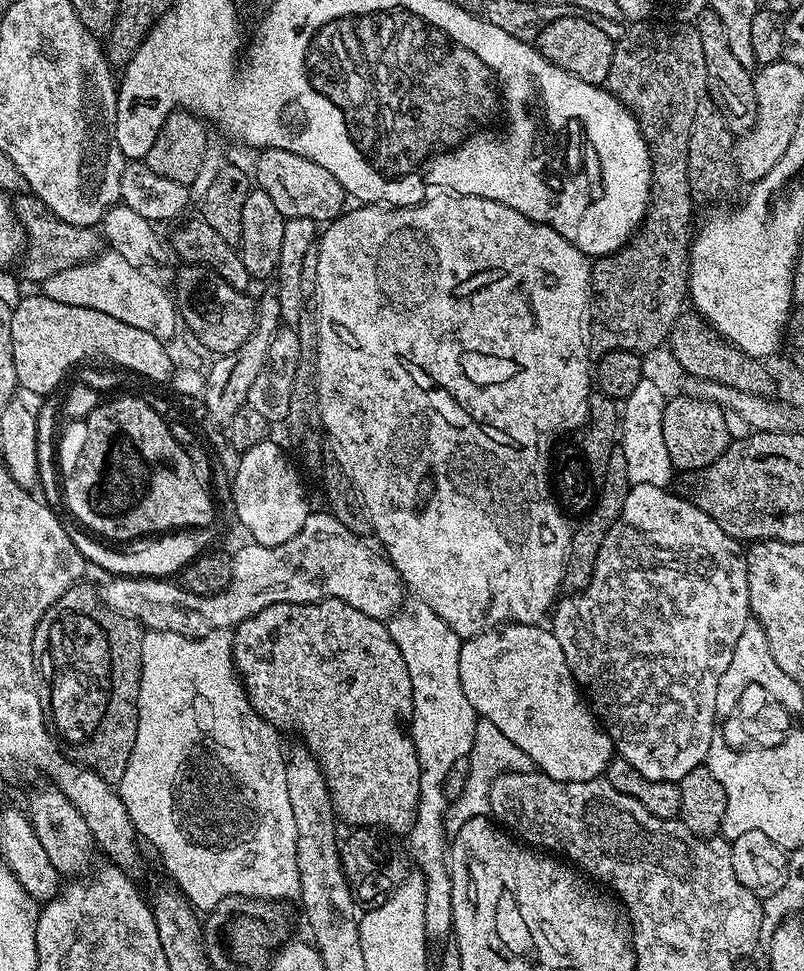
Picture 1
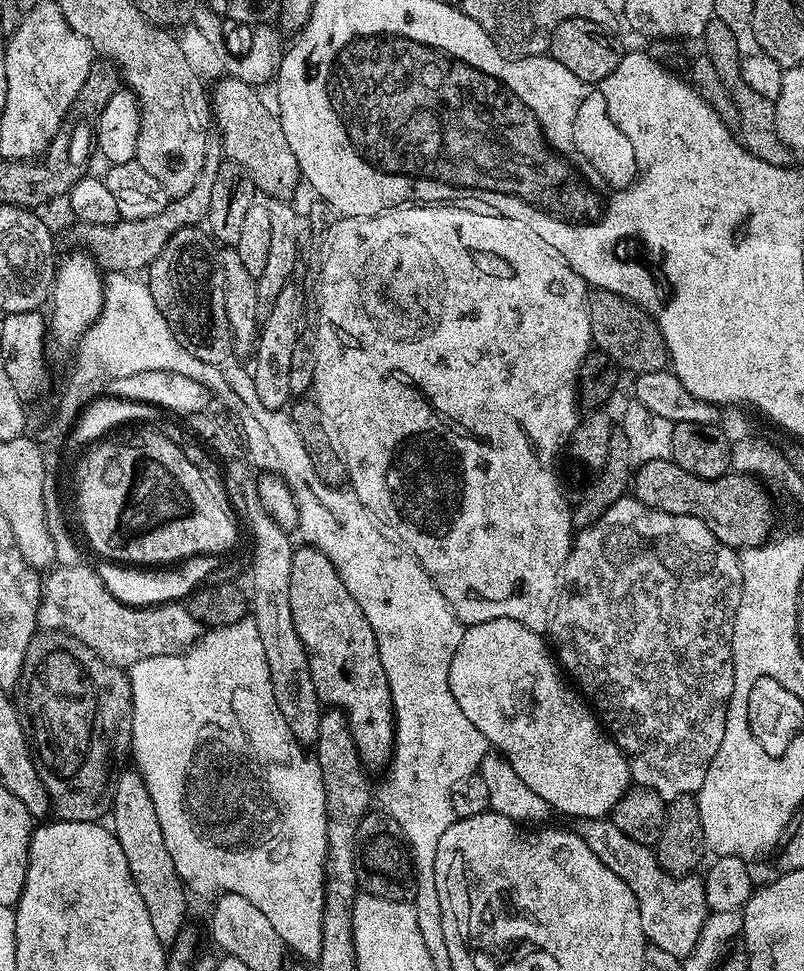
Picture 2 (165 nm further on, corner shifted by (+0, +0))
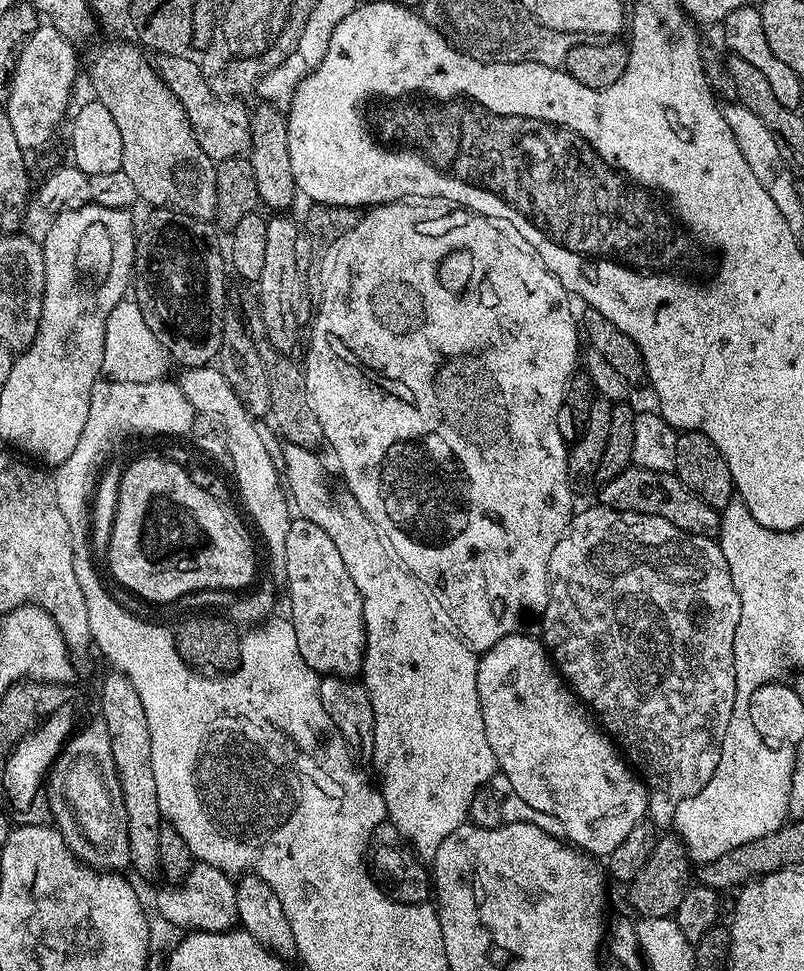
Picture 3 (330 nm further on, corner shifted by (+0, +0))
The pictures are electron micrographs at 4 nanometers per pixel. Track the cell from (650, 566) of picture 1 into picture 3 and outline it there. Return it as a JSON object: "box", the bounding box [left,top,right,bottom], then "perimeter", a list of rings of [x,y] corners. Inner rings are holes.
{"box":[542,507,740,830],"perimeter":[[[595,507],[573,515],[563,538],[558,546],[554,546],[554,554],[550,554],[548,605],[542,613],[542,643],[568,687],[591,709],[603,731],[615,741],[629,765],[648,787],[647,819],[657,829],[668,830],[674,825],[674,810],[678,810],[679,804],[686,802],[686,798],[694,798],[694,794],[714,778],[714,770],[718,770],[718,758],[722,754],[722,742],[726,739],[726,726],[732,724],[730,714],[738,711],[738,686],[734,682],[734,630],[738,630],[740,617],[738,590],[734,590],[730,566],[726,566],[726,558],[722,558],[722,550],[713,537],[695,536],[686,530],[678,530],[678,526],[666,522],[666,518]]]}

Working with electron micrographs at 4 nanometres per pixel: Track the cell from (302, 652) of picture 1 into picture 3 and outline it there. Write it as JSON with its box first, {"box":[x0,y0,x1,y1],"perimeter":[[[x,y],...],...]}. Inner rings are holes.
{"box":[283,518,366,678],"perimeter":[[[299,518],[293,519],[290,530],[286,534],[286,570],[283,583],[288,583],[288,604],[292,607],[290,621],[294,626],[294,638],[298,638],[298,654],[317,674],[356,678],[364,667],[364,647],[366,646],[366,630],[362,614],[362,594],[358,594],[358,586],[354,586],[354,578],[350,578],[350,570],[346,570],[346,562],[342,562],[342,554],[338,554],[338,546],[330,539],[330,534],[318,526],[318,522],[310,522]]]}

